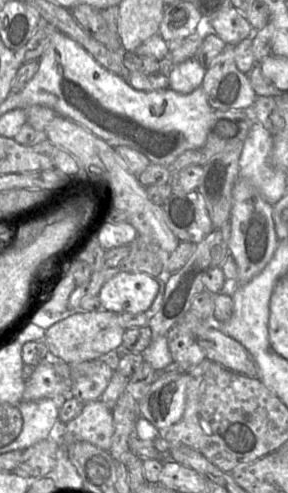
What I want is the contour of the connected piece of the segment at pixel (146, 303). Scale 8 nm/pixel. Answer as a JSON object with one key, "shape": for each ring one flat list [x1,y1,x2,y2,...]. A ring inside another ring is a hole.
{"shape":[[116,270,101,287,98,299,102,309,114,313,147,312,159,290,153,276]]}

